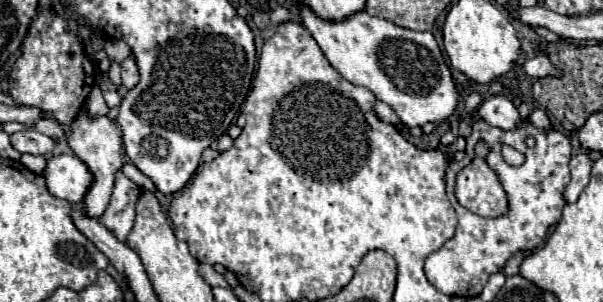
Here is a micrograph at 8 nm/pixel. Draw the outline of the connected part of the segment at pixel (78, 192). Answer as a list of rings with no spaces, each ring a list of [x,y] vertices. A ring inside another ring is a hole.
[[[60,154],[48,158],[42,176],[52,196],[64,198],[72,204],[82,204],[84,194],[92,184],[92,174],[88,166],[74,154]]]

